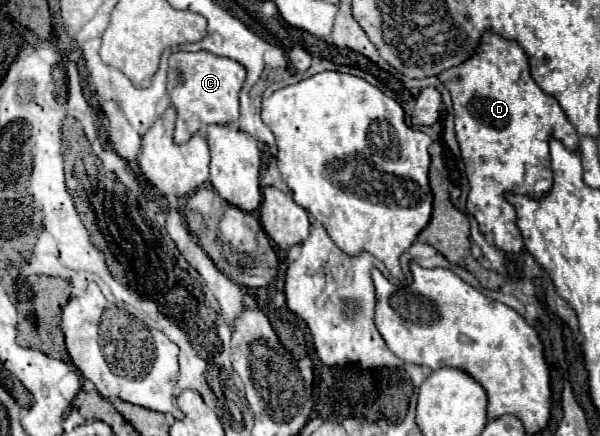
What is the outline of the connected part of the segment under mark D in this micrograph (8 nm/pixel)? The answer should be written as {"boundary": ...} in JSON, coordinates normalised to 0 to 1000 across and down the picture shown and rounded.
{"boundary":[[[807,71],[800,85],[797,117],[763,154],[737,163],[730,181],[753,218],[757,241],[757,287],[760,319],[767,328],[770,369],[777,378],[777,406],[783,420],[777,479],[797,507],[800,534],[820,553],[820,562],[840,580],[873,576],[870,539],[860,521],[860,484],[847,466],[843,447],[880,447],[887,456],[900,456],[920,433],[920,388],[917,388],[917,314],[940,328],[943,342],[963,346],[963,305],[957,287],[947,278],[943,259],[930,241],[930,232],[907,213],[880,167],[880,131],[873,112],[857,94],[820,71]]]}

